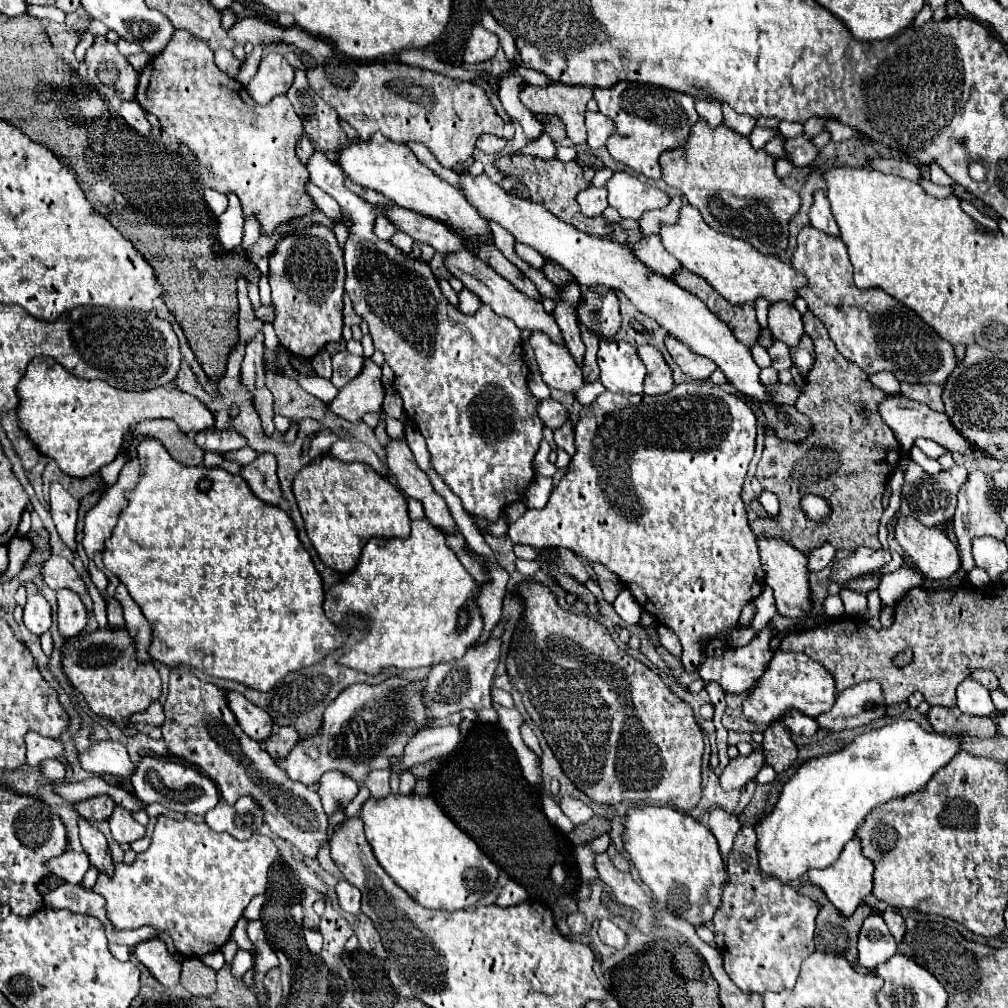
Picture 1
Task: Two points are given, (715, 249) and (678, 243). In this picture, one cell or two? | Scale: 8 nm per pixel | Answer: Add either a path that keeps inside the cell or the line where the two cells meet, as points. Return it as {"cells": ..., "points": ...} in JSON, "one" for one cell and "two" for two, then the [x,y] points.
{"cells":"one","points":[[699,242]]}

